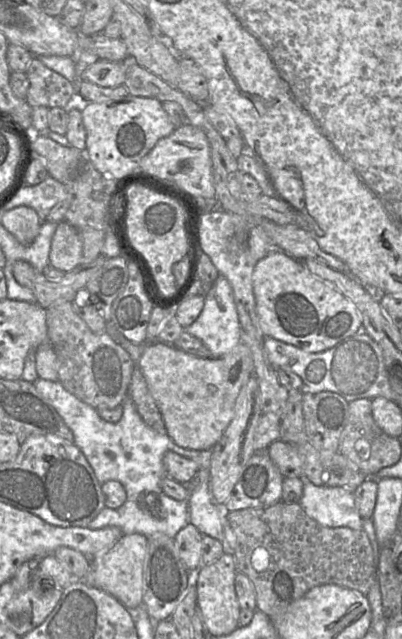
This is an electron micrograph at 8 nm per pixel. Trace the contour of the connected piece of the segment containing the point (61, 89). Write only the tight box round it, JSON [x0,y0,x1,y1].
[25,57,75,108]

